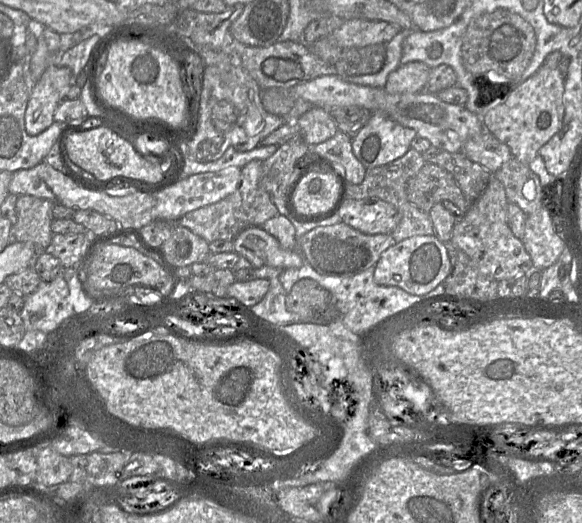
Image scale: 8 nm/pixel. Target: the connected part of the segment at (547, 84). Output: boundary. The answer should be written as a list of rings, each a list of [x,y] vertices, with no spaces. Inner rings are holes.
[[[543,67],[508,95],[503,92],[495,93],[494,96],[485,98],[481,105],[488,105],[489,110],[482,118],[483,126],[499,141],[506,144],[512,156],[523,164],[530,164],[539,155],[540,148],[547,143],[562,127],[564,117],[564,78],[559,68]]]

